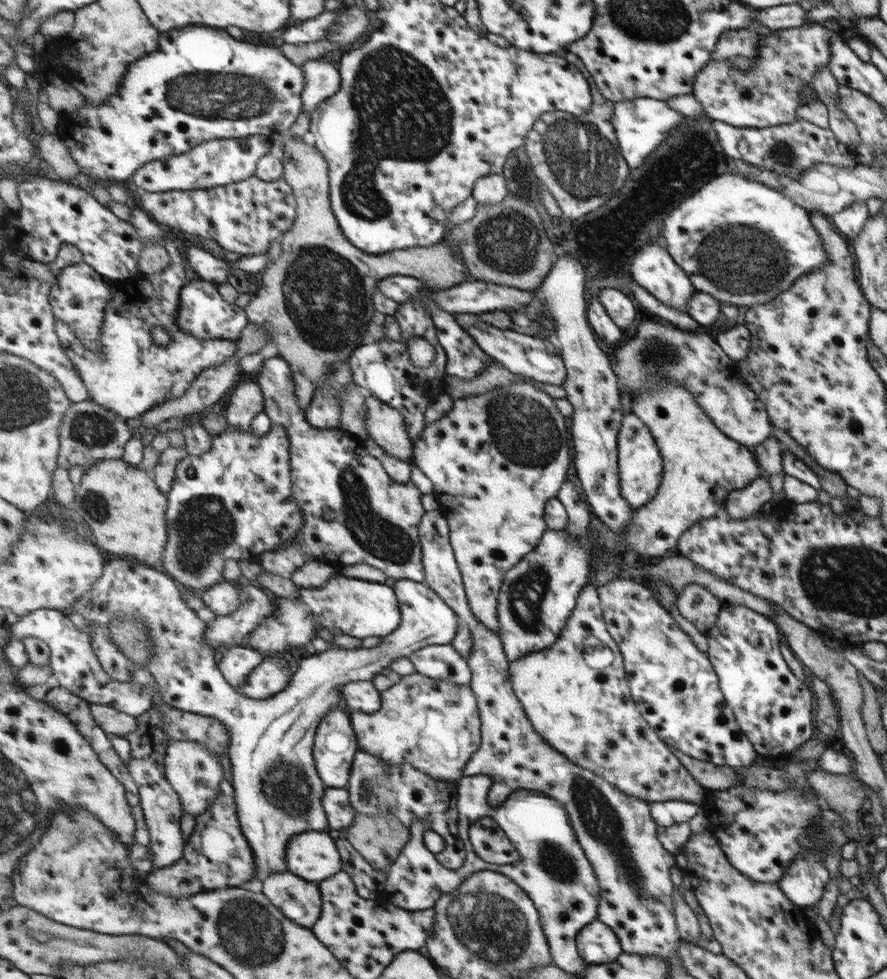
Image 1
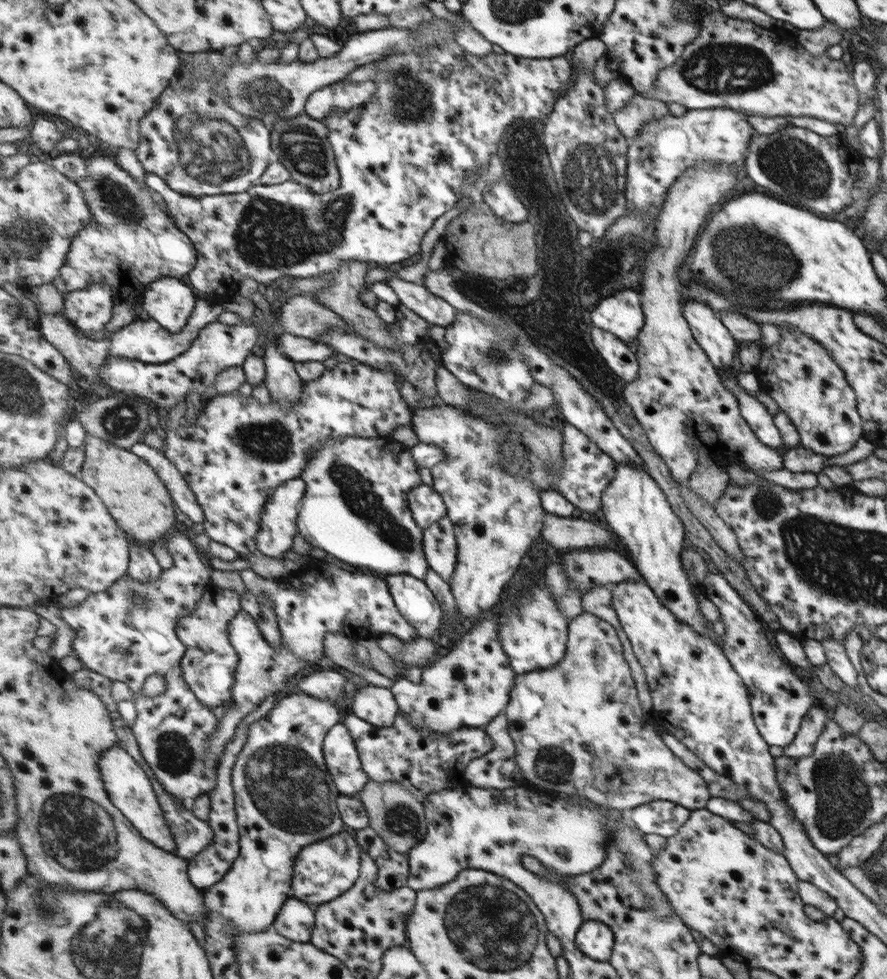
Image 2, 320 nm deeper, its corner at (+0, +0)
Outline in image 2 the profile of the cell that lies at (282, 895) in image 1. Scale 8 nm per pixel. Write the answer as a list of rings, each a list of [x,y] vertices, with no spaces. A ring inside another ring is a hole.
[[[291,896],[272,926],[281,936],[299,943],[310,943],[316,927],[316,909]]]

